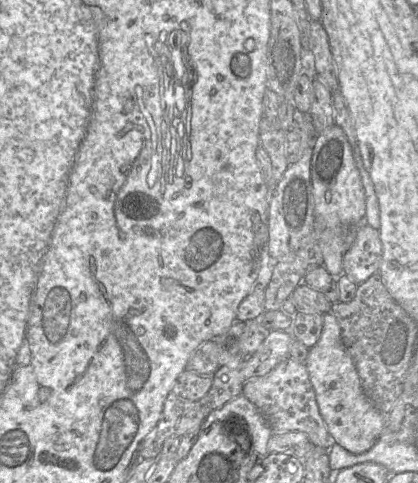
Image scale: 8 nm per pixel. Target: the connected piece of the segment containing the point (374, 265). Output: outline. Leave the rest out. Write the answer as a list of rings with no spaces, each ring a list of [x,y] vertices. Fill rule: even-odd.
[[[362,223],[343,257],[343,272],[357,285],[378,273],[383,255],[379,230]]]

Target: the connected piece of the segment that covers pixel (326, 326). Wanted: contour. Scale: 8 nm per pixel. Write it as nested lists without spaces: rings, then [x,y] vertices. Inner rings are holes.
[[[326,313],[323,319],[320,339],[310,348],[306,360],[319,411],[336,444],[353,454],[365,453],[387,429],[387,416],[364,393],[353,359],[343,344],[336,317],[332,313]]]

